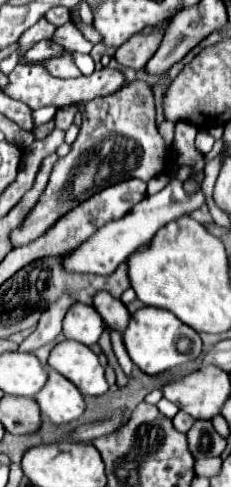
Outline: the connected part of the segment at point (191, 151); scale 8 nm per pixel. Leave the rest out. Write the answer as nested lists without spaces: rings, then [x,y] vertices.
[[[179,121],[175,124],[173,147],[177,151],[177,163],[191,165],[193,173],[203,169],[203,155],[195,151],[197,127],[191,123]]]

